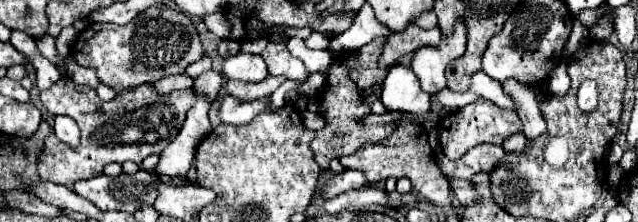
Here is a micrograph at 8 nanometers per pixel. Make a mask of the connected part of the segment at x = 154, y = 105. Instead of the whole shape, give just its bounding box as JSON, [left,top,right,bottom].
[37,75,195,189]

